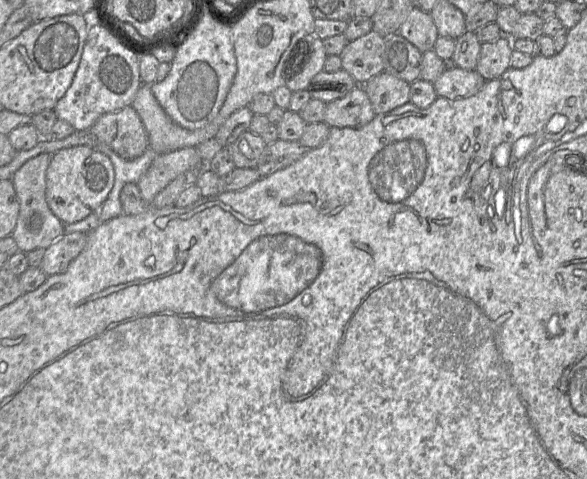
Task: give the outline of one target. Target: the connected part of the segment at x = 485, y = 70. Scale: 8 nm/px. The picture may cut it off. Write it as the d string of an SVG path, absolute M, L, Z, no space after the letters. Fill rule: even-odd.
M507 36L481 43L475 70L486 81L499 77L510 67L513 50L512 40Z

